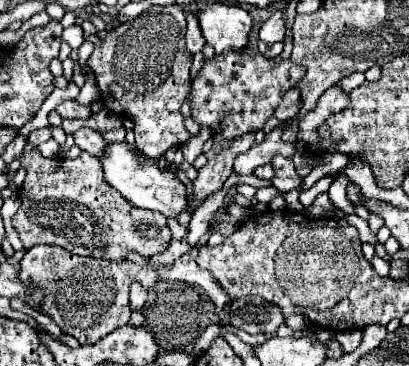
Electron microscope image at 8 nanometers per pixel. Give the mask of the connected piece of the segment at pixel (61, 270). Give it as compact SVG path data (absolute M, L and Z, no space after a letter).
M173 240L169 244L169 248L163 254L153 256L149 262L151 266L135 266L133 262L125 260L125 262L109 262L109 260L97 260L97 258L83 258L83 256L73 256L71 252L67 252L61 246L33 246L31 250L27 250L25 258L21 260L21 272L19 278L27 284L37 284L45 288L45 300L41 304L41 312L51 316L55 320L55 324L69 336L77 338L81 346L87 344L95 344L101 338L105 338L107 334L111 334L111 330L117 330L119 326L125 326L131 318L131 310L129 310L129 288L133 282L139 282L143 288L153 288L157 282L157 270L155 266L171 266L179 256L183 256L191 246L187 244L187 240Z

